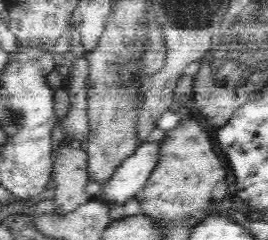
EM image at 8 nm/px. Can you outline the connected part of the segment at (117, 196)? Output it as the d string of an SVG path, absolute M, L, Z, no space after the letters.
M142 142L101 188L98 199L123 203L134 198L147 183L158 164L158 143Z

